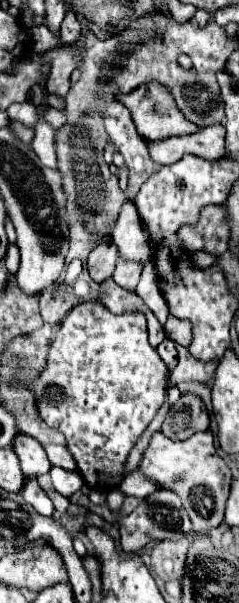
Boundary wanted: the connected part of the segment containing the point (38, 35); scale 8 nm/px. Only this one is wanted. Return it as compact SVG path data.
M44 24L30 28L30 38L34 40L34 52L44 52L44 50L52 50L52 48L64 46L60 36L52 34Z

